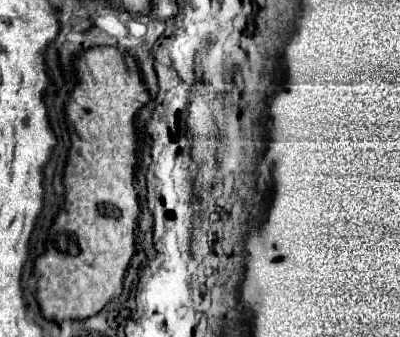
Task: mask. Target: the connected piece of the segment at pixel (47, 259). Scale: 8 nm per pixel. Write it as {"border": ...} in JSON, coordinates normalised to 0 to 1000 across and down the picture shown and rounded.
{"border":[[[233,139],[233,145],[218,145],[198,163],[193,175],[193,228],[198,228],[198,252],[188,258],[188,270],[173,282],[173,300],[168,300],[168,347],[173,359],[183,365],[193,401],[198,401],[198,418],[183,418],[183,436],[173,448],[173,466],[183,484],[168,484],[163,496],[163,632],[158,626],[148,632],[148,644],[138,650],[128,685],[123,685],[123,703],[118,703],[118,745],[108,763],[93,769],[88,780],[88,816],[98,822],[93,834],[93,893],[98,893],[98,911],[103,911],[103,929],[118,953],[188,953],[188,947],[218,947],[218,941],[233,941],[243,935],[278,887],[298,881],[303,864],[308,864],[308,828],[313,828],[313,810],[318,810],[318,792],[338,757],[338,674],[343,674],[343,650],[348,650],[348,632],[353,632],[353,614],[348,614],[348,579],[333,555],[333,537],[338,537],[338,490],[343,490],[343,407],[338,407],[338,341],[373,306],[373,276],[363,270],[358,258],[358,240],[353,240],[353,217],[348,217],[348,199],[333,175],[328,157],[318,151],[303,151],[303,145],[288,145],[288,139]]]}

